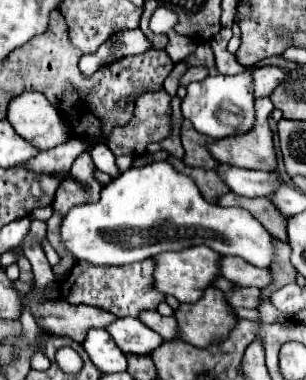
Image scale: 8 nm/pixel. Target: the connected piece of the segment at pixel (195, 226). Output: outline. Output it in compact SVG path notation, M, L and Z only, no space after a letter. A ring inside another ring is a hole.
M156 161L140 169L128 169L120 177L112 179L100 193L100 199L96 203L84 203L72 207L66 217L62 219L62 225L58 229L58 235L66 247L66 251L76 261L86 261L90 265L128 265L136 261L144 261L148 257L154 257L164 251L178 251L188 245L208 245L220 255L238 255L244 261L270 269L274 265L274 237L258 223L254 217L244 209L228 209L220 205L208 203L194 181L182 173L178 173L170 163Z

